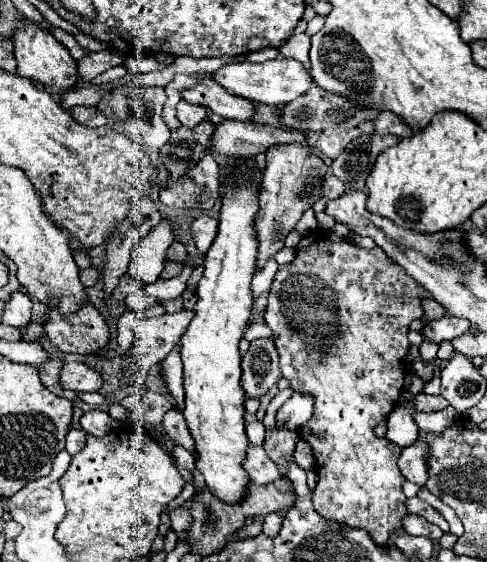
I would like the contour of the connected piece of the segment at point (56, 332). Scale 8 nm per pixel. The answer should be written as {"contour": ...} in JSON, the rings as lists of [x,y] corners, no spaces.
{"contour":[[[91,303],[67,319],[51,307],[47,307],[47,313],[51,319],[45,323],[45,333],[51,345],[61,353],[91,355],[109,343],[109,327]]]}

